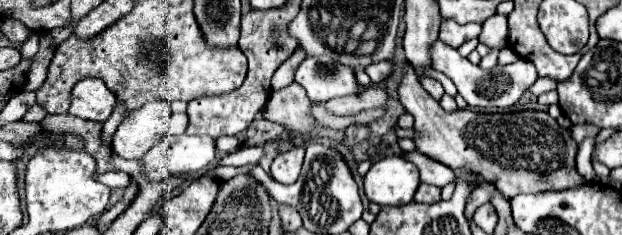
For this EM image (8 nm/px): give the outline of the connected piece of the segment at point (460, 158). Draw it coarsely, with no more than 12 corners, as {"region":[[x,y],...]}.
{"region":[[404,62],[418,152],[506,200],[584,184],[548,112],[444,112]]}

